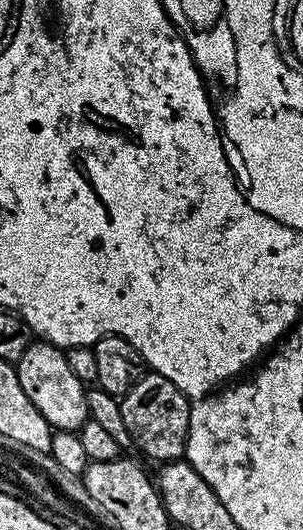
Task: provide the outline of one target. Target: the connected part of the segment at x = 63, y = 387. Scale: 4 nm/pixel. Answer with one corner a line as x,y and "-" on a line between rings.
31,341
28,349
24,349
24,357
17,363
20,386
28,396
28,401
40,409
44,421
50,423
54,431
73,431
77,433
87,419
90,410
86,404
87,388
72,373
66,360
66,351
55,343

